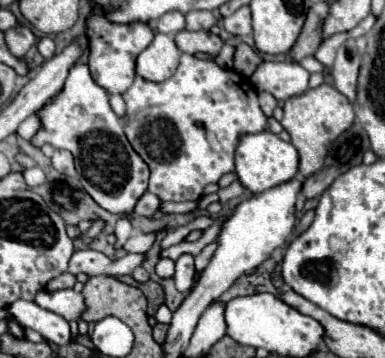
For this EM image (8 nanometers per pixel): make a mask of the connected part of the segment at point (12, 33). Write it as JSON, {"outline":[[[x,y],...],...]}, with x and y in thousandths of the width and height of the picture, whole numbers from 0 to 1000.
{"outline":[[[47,67],[42,78],[26,78],[16,89],[16,123],[21,123],[21,140],[36,151],[36,156],[62,156],[88,123],[94,123],[94,95],[73,78],[73,73],[57,73]]]}

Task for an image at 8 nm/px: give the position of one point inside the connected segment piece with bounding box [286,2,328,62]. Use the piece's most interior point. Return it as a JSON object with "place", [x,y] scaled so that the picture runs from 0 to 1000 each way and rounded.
{"place":[808,101]}

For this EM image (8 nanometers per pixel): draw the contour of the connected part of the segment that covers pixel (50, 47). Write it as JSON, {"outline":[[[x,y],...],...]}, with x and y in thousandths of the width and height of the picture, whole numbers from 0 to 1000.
{"outline":[[[114,101],[114,106],[104,106],[104,117],[99,117],[99,140],[104,140],[104,151],[109,151],[114,162],[135,162],[140,145],[145,145],[145,123],[140,123],[135,106]]]}

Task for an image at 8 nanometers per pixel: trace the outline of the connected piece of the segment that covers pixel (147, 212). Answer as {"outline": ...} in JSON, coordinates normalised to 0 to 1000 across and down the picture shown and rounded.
{"outline":[[[379,536],[364,559],[358,559],[358,570],[353,570],[353,581],[348,581],[348,592],[358,598],[358,603],[379,603],[379,609],[395,609],[410,587],[416,587],[416,575],[421,575],[421,559],[405,547],[405,542],[395,542],[395,536]]]}

